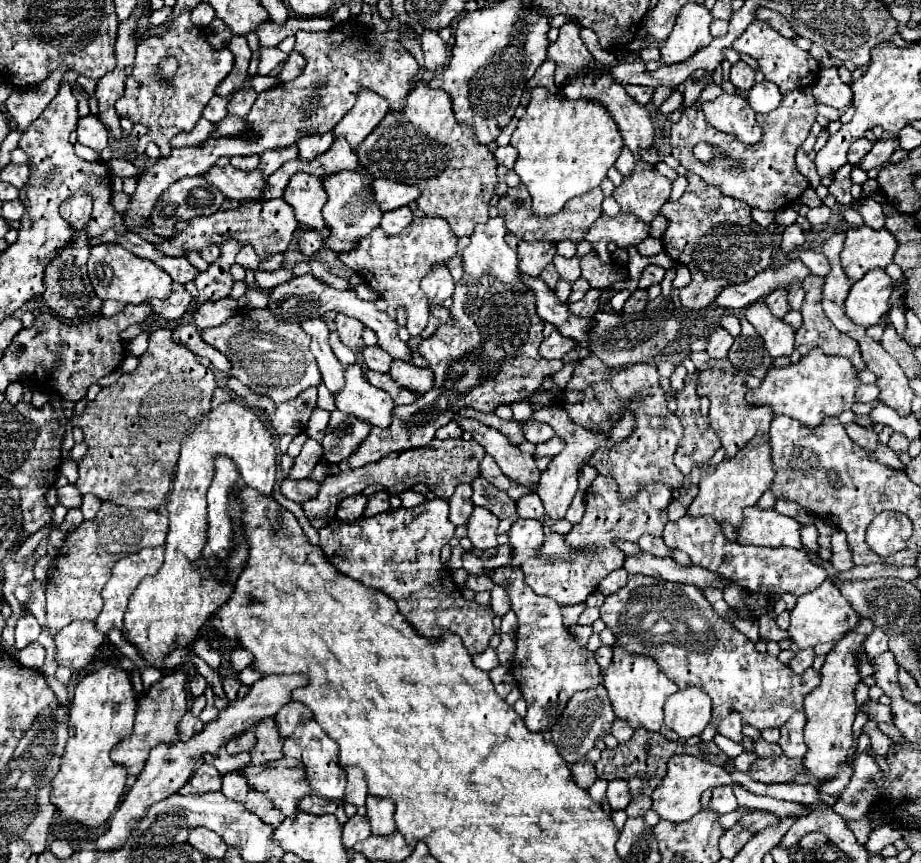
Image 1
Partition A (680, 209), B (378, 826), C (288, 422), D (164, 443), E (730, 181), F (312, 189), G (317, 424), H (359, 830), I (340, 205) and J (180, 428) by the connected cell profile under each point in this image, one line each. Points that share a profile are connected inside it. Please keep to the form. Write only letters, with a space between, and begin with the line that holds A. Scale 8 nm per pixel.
A
B
C
D J
E
F
G
H
I

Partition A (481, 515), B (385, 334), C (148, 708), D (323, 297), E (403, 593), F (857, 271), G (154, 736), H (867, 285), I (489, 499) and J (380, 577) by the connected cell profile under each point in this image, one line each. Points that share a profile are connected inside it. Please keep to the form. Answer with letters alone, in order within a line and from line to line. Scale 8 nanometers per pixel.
A
B D
C G
E J
F
H
I

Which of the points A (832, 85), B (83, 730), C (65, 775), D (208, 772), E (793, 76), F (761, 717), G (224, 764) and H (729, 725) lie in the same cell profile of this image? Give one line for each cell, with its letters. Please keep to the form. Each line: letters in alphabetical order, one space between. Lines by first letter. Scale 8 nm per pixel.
A
B C
D
E
F
G
H

